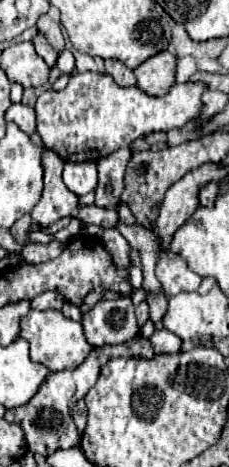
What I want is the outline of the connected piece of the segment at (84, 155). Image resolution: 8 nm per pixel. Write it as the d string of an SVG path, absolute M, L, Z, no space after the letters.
M71 74L69 84L63 90L45 90L37 98L37 132L41 134L45 148L55 150L63 160L97 162L111 152L125 148L139 136L157 130L167 132L171 128L183 128L189 120L199 118L203 110L201 96L205 90L207 84L203 82L185 82L171 86L165 96L155 98L137 86L117 86L109 74Z

